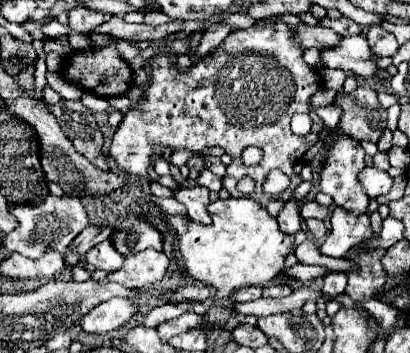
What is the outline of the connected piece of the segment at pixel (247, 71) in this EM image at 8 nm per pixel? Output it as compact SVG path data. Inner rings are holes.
M267 23L265 27L253 25L247 29L237 29L233 35L229 35L213 53L205 55L197 63L193 63L187 71L179 71L175 61L167 57L165 53L159 53L157 57L151 59L151 83L145 85L143 99L135 103L123 117L119 131L115 133L111 141L111 157L117 161L117 165L129 173L129 175L147 175L147 167L151 163L153 153L161 153L165 145L171 145L171 149L187 149L191 153L201 153L207 147L221 147L227 155L233 157L231 165L227 167L227 175L223 177L223 187L231 193L231 197L241 197L237 191L237 181L245 175L253 177L255 181L255 191L249 195L257 203L267 205L271 199L281 199L289 201L293 195L293 189L301 183L301 175L295 175L293 167L303 155L307 153L309 147L313 147L319 141L319 133L323 131L325 123L321 119L313 119L313 129L305 137L297 137L289 129L289 121L293 113L305 113L313 111L311 107L311 97L319 91L321 87L321 77L319 73L309 67L303 61L303 47L293 41L293 29L287 23ZM245 147L259 147L263 149L263 159L257 165L247 167L241 161L241 151ZM271 169L281 169L291 177L291 185L287 191L281 195L267 195L261 185Z

